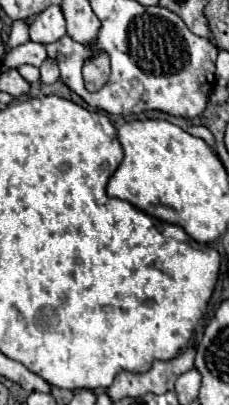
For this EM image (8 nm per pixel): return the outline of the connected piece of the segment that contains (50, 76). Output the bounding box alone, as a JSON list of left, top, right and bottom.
[39,59,59,85]

